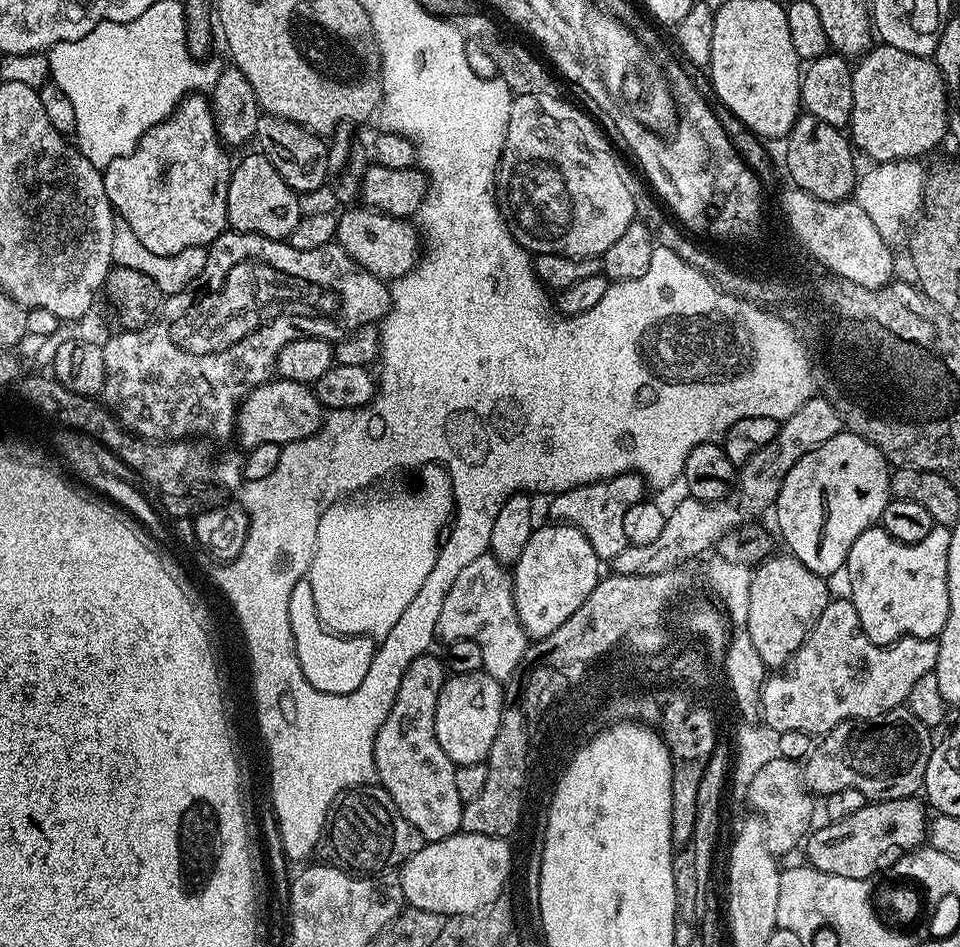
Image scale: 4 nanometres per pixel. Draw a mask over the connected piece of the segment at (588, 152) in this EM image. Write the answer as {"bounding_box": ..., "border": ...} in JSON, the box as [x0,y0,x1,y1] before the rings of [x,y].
{"bounding_box":[494,94,637,260],"border":[[[520,94],[515,97],[510,106],[510,122],[506,126],[506,138],[502,146],[500,161],[496,167],[496,182],[494,191],[496,203],[500,205],[500,214],[504,217],[504,225],[508,228],[508,235],[513,240],[517,240],[521,248],[528,253],[541,256],[542,254],[552,254],[554,256],[569,256],[575,260],[591,260],[603,257],[610,246],[625,231],[626,226],[630,226],[633,220],[637,219],[632,195],[629,193],[629,177],[624,177],[624,168],[620,165],[620,160],[616,157],[614,149],[608,145],[608,140],[596,129],[596,124],[584,112],[579,112],[576,108],[571,108],[568,104],[563,104],[560,100],[555,100],[552,96],[536,96],[537,94]]]}

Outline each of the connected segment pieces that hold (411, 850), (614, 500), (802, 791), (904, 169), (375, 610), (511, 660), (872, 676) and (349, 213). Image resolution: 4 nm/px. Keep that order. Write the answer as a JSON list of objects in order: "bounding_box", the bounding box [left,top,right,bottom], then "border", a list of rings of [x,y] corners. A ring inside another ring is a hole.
[{"bounding_box":[326,786,426,874],"border":[[[365,786],[349,788],[337,796],[330,809],[330,823],[326,828],[326,844],[332,847],[331,859],[339,867],[353,874],[380,874],[387,868],[399,869],[426,843],[418,831],[394,806],[394,798],[385,788]]]},{"bounding_box":[548,472,645,562],"border":[[[623,472],[621,476],[611,476],[609,480],[595,480],[593,484],[574,486],[565,492],[555,493],[549,499],[552,501],[548,504],[548,512],[553,521],[582,530],[582,534],[586,534],[586,542],[594,546],[601,561],[610,562],[629,545],[626,534],[622,531],[626,510],[645,499],[645,496],[644,478],[635,472]]]},{"bounding_box":[751,756,813,858],"border":[[[777,756],[773,761],[766,763],[767,768],[759,770],[756,777],[751,779],[752,803],[765,811],[769,822],[769,836],[772,842],[770,850],[773,856],[783,858],[787,852],[792,852],[805,843],[806,837],[813,831],[812,800],[813,793],[804,787],[802,768],[795,760],[787,760]]]},{"bounding_box":[854,158,926,241],"border":[[[916,158],[880,162],[872,166],[869,172],[859,173],[854,189],[855,202],[858,206],[862,206],[862,210],[866,210],[870,222],[874,222],[874,226],[878,228],[878,234],[884,240],[895,241],[895,236],[904,227],[907,229],[921,215],[926,175],[924,176],[924,168],[920,164],[923,163]]]},{"bounding_box":[308,464,454,642],"border":[[[425,464],[415,469],[412,485],[404,488],[401,492],[396,492],[393,496],[388,496],[385,500],[356,500],[360,498],[350,498],[345,507],[334,508],[322,515],[318,522],[318,534],[316,535],[316,549],[312,555],[312,564],[308,568],[308,580],[313,587],[314,603],[317,607],[318,618],[329,631],[339,636],[368,636],[377,642],[382,642],[386,634],[397,624],[398,618],[402,618],[402,613],[406,606],[410,606],[414,594],[422,588],[422,582],[426,582],[426,574],[430,574],[436,561],[436,554],[440,551],[442,537],[449,527],[454,511],[454,501],[452,498],[452,483],[448,477],[448,472],[441,464]]]},{"bounding_box":[436,554,530,676],"border":[[[490,554],[474,558],[470,566],[462,566],[458,578],[454,578],[454,586],[450,586],[450,594],[446,594],[446,602],[442,602],[436,640],[447,642],[458,638],[478,642],[482,662],[497,676],[507,675],[513,665],[520,667],[522,654],[530,643],[514,606],[511,571]]]},{"bounding_box":[760,599,939,738],"border":[[[829,599],[822,618],[810,630],[802,646],[789,659],[787,665],[773,671],[760,686],[760,716],[762,724],[778,732],[798,730],[816,738],[838,726],[844,720],[865,720],[881,716],[901,707],[907,701],[914,682],[922,674],[933,671],[938,662],[939,639],[904,636],[893,644],[882,645],[870,642],[860,629],[858,610],[854,610],[851,599]]]},{"bounding_box":[335,206,422,282],"border":[[[352,206],[339,213],[335,243],[350,254],[355,264],[385,282],[407,274],[422,255],[422,236],[415,223],[399,216],[375,212],[367,206]]]}]

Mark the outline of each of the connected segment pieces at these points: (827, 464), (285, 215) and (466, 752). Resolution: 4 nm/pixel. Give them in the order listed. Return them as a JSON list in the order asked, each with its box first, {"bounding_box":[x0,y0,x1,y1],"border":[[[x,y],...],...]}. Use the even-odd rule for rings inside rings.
[{"bounding_box":[774,430,890,578],"border":[[[842,430],[834,438],[830,438],[830,442],[822,442],[822,446],[818,446],[814,450],[810,450],[810,454],[806,454],[795,466],[790,470],[790,474],[786,474],[786,478],[782,482],[782,490],[778,494],[774,505],[774,513],[776,512],[776,524],[780,527],[780,536],[784,539],[784,544],[789,553],[795,556],[798,562],[802,562],[802,566],[806,566],[810,570],[814,570],[814,574],[825,578],[832,578],[836,571],[843,569],[848,562],[850,554],[850,546],[854,546],[854,541],[858,539],[858,534],[862,534],[870,527],[879,525],[882,510],[886,510],[890,499],[890,465],[887,458],[880,453],[877,448],[864,438],[860,438],[857,434]]]},{"bounding_box":[226,150,301,241],"border":[[[253,150],[249,156],[235,161],[232,177],[228,183],[226,206],[228,207],[228,228],[231,231],[258,234],[271,240],[287,241],[288,235],[294,230],[294,226],[298,226],[301,218],[298,193],[290,186],[286,186],[286,182],[282,182],[282,174],[278,174],[278,170],[274,170],[268,157],[259,150]]]},{"bounding_box":[434,672,500,766],"border":[[[476,672],[449,675],[438,694],[438,704],[434,710],[434,734],[438,738],[438,746],[442,746],[445,754],[457,766],[487,761],[490,746],[494,746],[492,732],[496,732],[496,716],[500,716],[500,692],[496,692],[496,684],[492,684],[488,676],[480,676]]]}]

